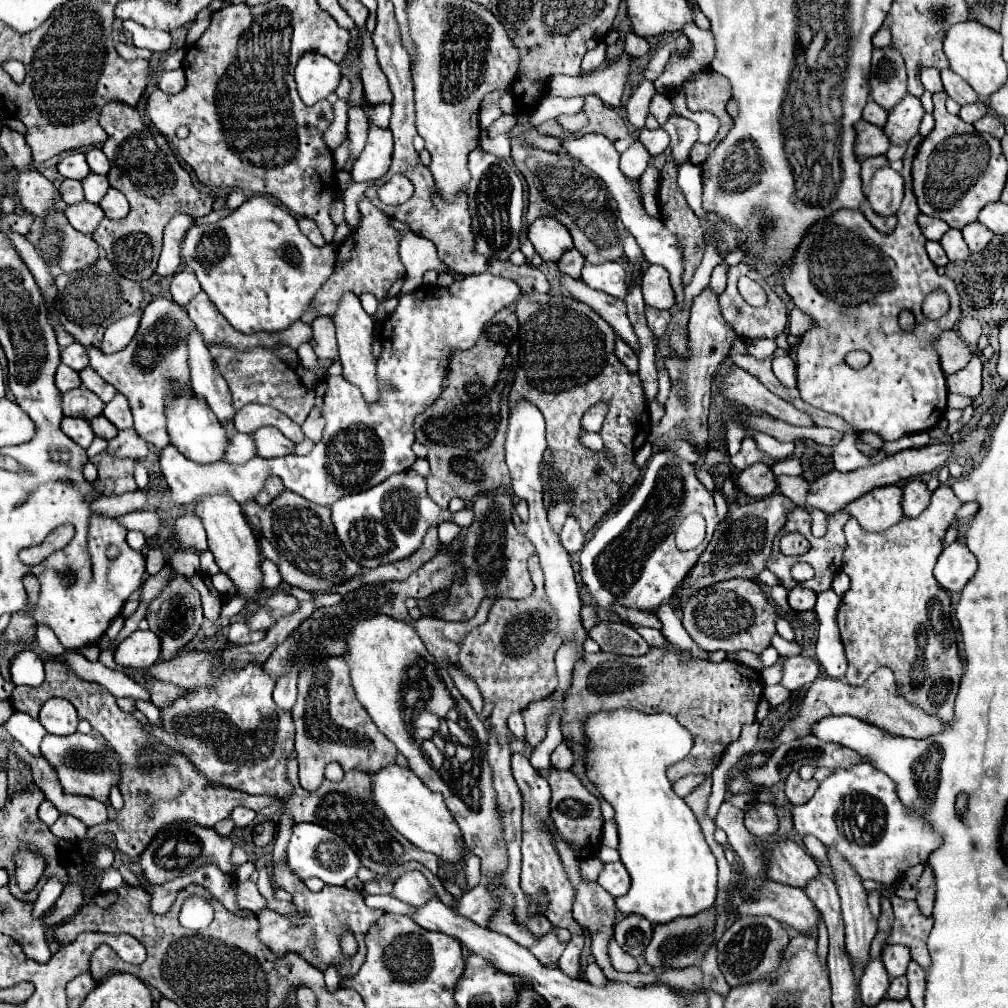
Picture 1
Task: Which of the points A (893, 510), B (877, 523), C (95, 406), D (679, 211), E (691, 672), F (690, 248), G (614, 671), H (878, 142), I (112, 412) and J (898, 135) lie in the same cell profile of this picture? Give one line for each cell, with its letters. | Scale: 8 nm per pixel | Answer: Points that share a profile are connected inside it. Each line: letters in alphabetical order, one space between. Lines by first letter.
A B
C
D F
E G
H
I
J

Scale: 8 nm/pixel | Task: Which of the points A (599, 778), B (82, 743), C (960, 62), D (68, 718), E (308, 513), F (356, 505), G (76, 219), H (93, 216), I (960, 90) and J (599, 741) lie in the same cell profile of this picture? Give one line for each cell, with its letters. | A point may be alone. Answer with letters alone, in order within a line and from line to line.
A J
B
C
D
E
F
G H
I

